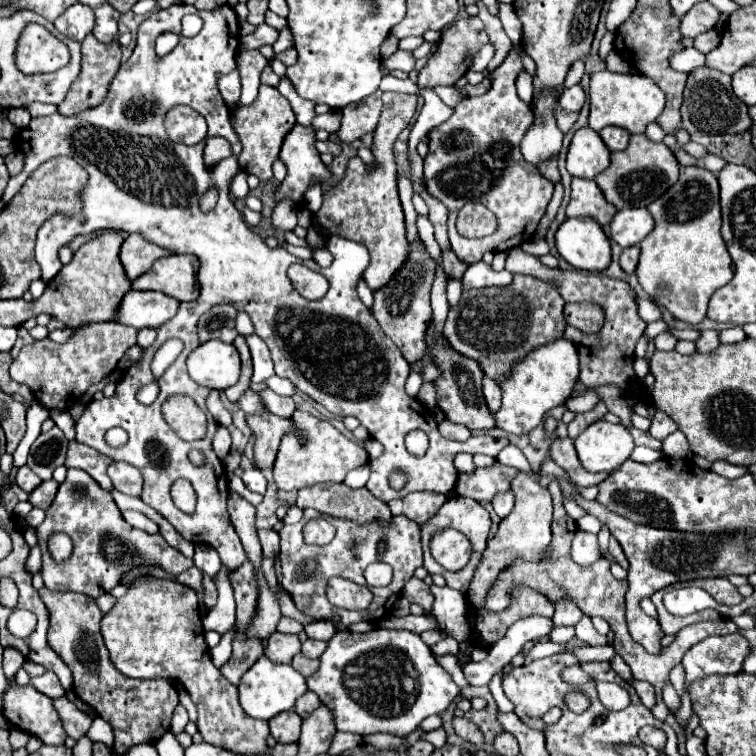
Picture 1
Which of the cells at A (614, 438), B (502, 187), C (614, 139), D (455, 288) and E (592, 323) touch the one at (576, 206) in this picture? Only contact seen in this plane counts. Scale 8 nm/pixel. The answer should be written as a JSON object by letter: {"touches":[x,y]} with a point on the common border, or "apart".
{"A":"apart","B":"apart","C":"apart","D":"apart","E":"apart"}

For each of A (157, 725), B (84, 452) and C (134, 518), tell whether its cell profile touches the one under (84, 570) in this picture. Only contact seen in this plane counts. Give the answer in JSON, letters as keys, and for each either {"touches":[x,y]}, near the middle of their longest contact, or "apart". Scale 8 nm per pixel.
{"A":{"touches":[69,591]},"B":{"touches":[91,477]},"C":{"touches":[135,526]}}

